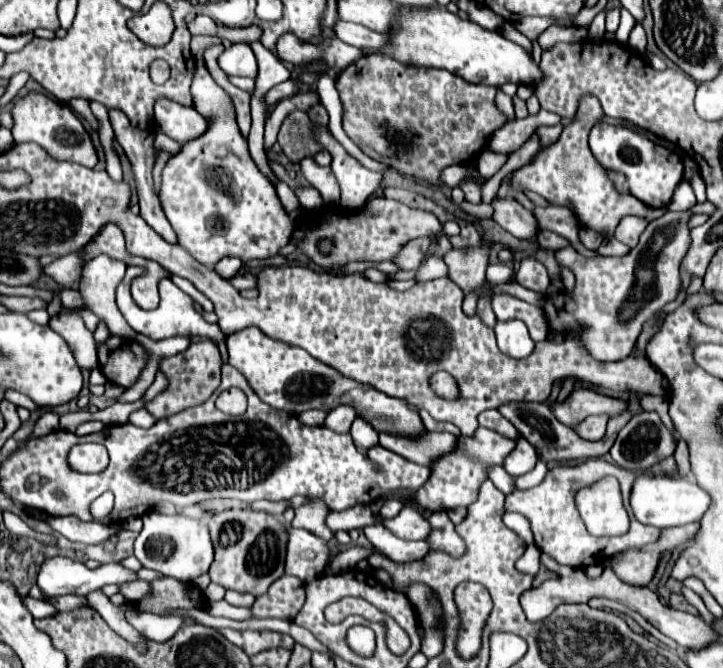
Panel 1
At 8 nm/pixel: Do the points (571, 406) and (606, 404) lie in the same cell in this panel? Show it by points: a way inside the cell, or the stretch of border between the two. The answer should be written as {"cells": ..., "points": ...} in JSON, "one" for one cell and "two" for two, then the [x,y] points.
{"cells":"one","points":[[588,397]]}

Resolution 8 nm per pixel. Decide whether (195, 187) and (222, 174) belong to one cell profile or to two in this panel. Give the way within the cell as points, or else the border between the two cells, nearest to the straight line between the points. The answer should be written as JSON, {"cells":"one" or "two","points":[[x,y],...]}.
{"cells":"one","points":[[197,175]]}

